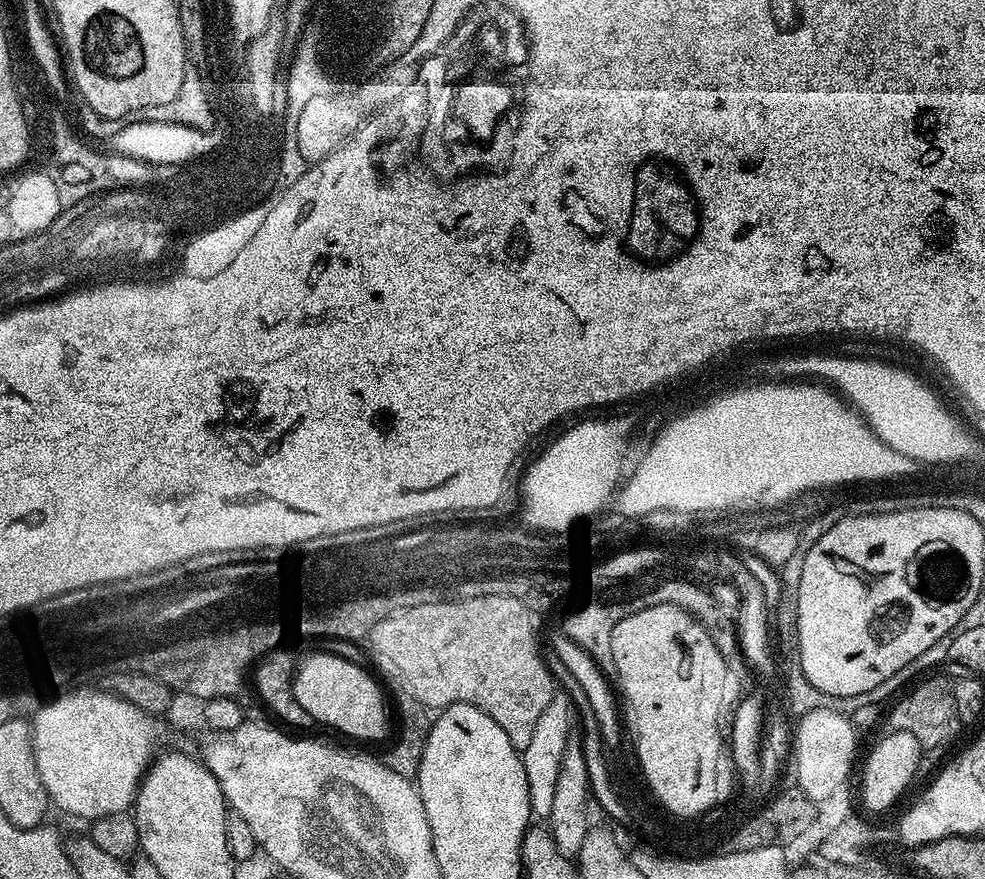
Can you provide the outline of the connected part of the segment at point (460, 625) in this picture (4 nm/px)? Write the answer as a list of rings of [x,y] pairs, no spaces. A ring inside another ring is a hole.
[[[484,596],[470,598],[466,601],[446,602],[440,605],[420,605],[410,609],[402,609],[398,612],[390,613],[388,617],[382,618],[372,631],[366,637],[366,648],[370,653],[370,660],[373,665],[380,660],[394,660],[402,672],[406,674],[408,682],[412,686],[416,686],[416,700],[422,702],[424,707],[429,710],[443,710],[451,704],[469,704],[478,710],[482,710],[486,714],[490,714],[490,718],[494,718],[494,722],[498,722],[498,726],[502,726],[502,730],[506,730],[506,738],[510,738],[510,742],[517,750],[523,750],[528,747],[533,737],[534,726],[537,725],[538,718],[542,715],[542,710],[550,702],[554,691],[554,683],[547,668],[542,668],[540,660],[537,659],[536,653],[532,647],[532,636],[528,629],[528,620],[525,620],[525,609],[520,608],[519,604],[514,603],[512,597],[502,596]]]

